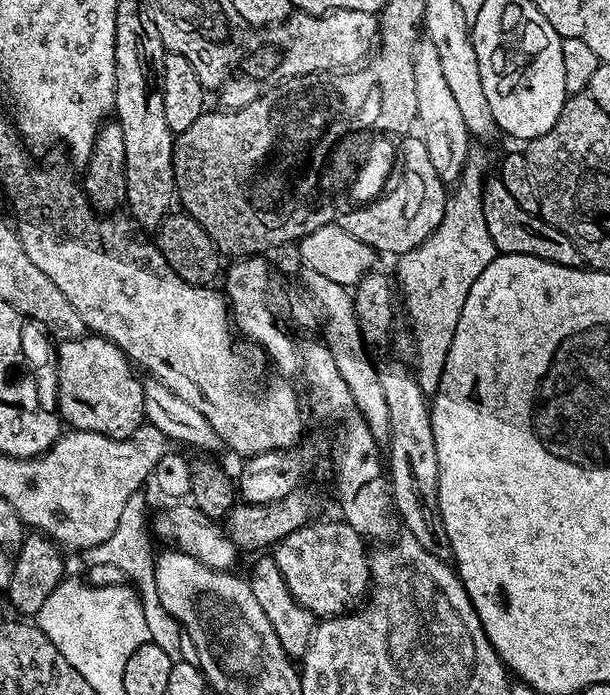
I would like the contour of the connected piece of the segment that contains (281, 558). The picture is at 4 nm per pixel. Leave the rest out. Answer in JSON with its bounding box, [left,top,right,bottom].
[272,520,371,618]

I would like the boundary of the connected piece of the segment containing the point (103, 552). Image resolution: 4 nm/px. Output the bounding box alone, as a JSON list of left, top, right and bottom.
[82,494,184,663]

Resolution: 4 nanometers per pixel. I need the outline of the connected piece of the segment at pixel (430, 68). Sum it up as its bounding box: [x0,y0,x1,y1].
[414,38,470,186]

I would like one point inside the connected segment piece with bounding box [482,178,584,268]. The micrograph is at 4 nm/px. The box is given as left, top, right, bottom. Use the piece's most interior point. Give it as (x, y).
(515, 231)

